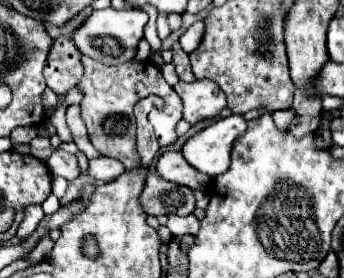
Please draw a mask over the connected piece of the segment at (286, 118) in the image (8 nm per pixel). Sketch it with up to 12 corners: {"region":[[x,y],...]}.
{"region":[[290,109],[286,113],[274,113],[276,127],[286,131],[296,113]]}

